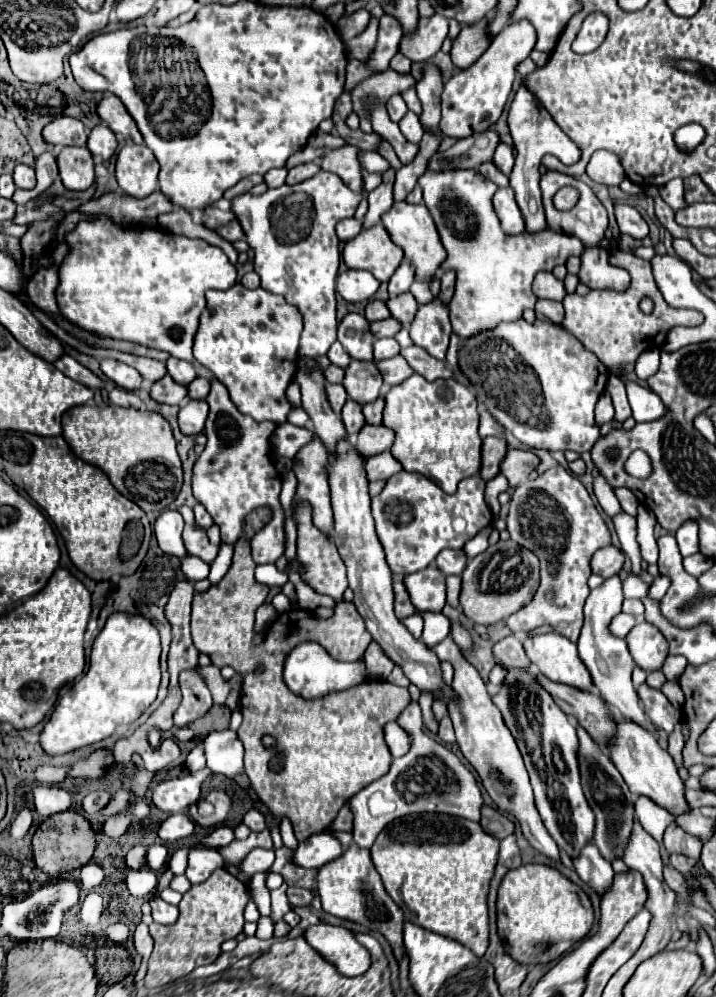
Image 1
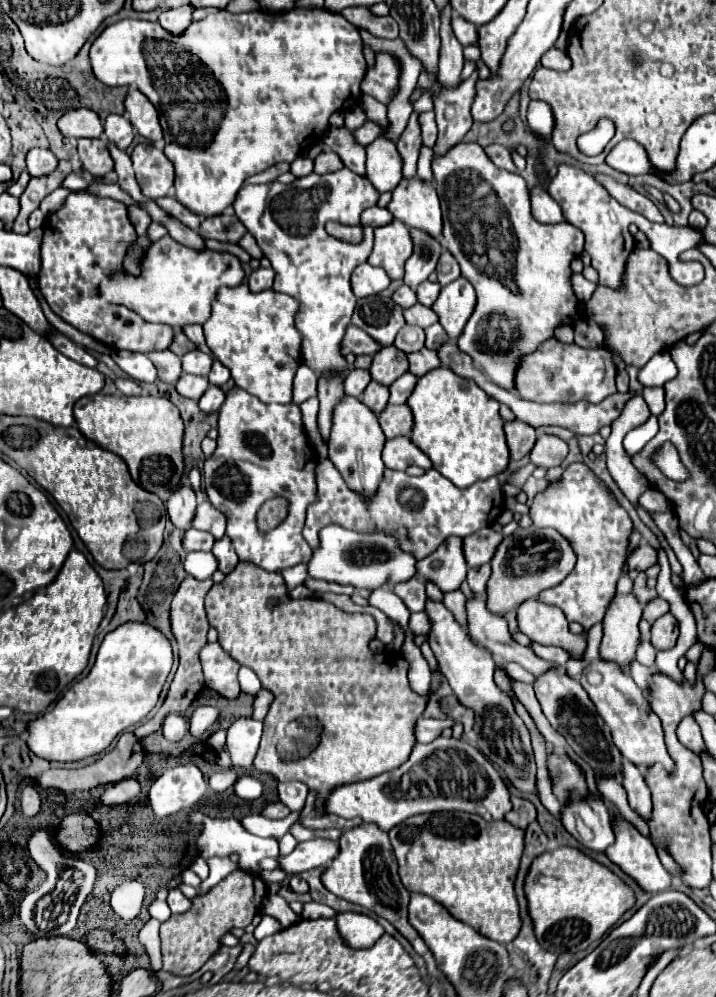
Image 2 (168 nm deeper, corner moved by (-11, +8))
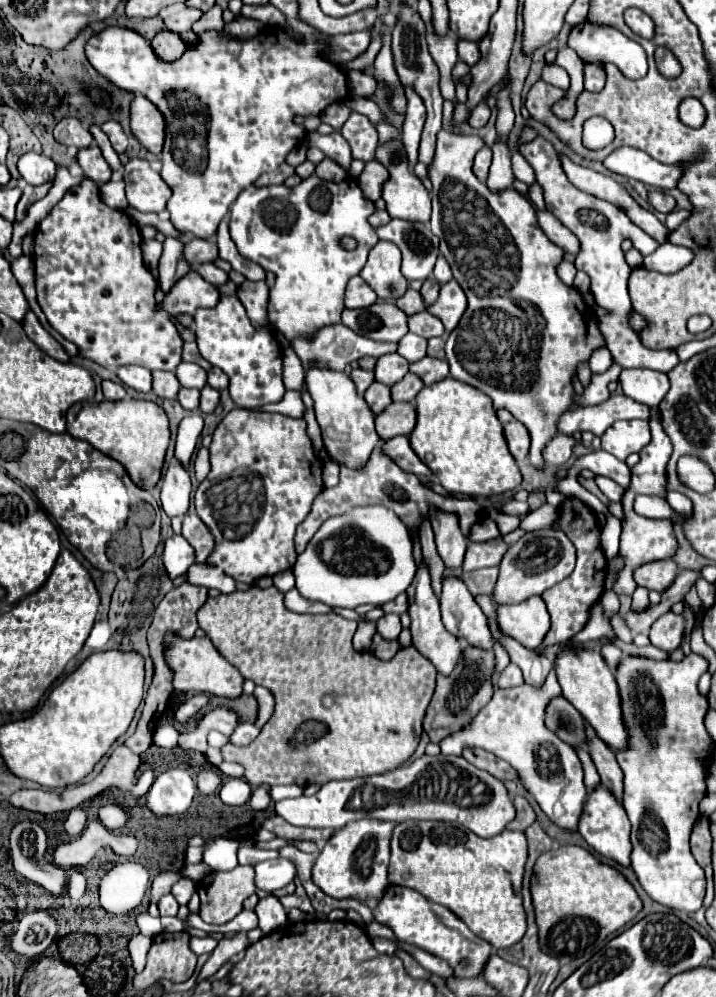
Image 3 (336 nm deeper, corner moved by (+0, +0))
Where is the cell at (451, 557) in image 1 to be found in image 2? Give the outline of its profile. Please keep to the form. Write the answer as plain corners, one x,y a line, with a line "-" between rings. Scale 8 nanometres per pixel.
490,526
484,530
478,530
476,534
464,538
464,558
470,568
478,568
486,562
490,562
492,554
496,552
496,546
500,544
502,534
494,532

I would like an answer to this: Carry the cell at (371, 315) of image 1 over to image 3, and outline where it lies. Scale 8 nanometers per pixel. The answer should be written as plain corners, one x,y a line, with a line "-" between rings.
411,288
405,292
405,296
401,296
397,300
397,306
401,306
401,310
405,310
405,314
409,314
409,316
413,316
417,312
423,312
427,308
421,294
417,290
411,290

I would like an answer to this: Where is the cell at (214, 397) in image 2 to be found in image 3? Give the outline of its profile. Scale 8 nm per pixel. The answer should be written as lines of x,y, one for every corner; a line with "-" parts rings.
205,386
201,390
201,410
211,414
211,412
215,412
217,404
219,404
219,392
215,388
211,388
211,386

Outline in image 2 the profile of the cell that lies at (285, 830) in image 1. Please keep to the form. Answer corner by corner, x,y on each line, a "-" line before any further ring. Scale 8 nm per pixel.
284,782
278,784
278,796
284,806
288,806
292,812
300,812
306,804
308,788
302,786
302,782

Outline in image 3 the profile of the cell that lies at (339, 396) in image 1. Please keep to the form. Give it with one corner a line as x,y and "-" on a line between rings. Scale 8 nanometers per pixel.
363,368
353,370
353,372
351,372
351,378
353,378
359,394
365,394
365,390
375,382
375,374
369,372
369,370
363,370

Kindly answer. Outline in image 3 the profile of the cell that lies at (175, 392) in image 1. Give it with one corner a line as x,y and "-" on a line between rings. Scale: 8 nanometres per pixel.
181,388
177,400
181,402
181,406
185,410
197,410
199,408
199,390
197,388

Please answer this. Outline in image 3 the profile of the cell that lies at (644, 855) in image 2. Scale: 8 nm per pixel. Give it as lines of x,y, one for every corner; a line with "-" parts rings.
599,784
597,788
593,788
583,804
583,812
579,818
579,832
583,834
583,838
603,856
613,858
615,862
629,866
629,854
631,854
631,840
629,840
629,832
631,832
631,824
629,818
625,814
623,804
617,800
617,796
607,790
603,784

